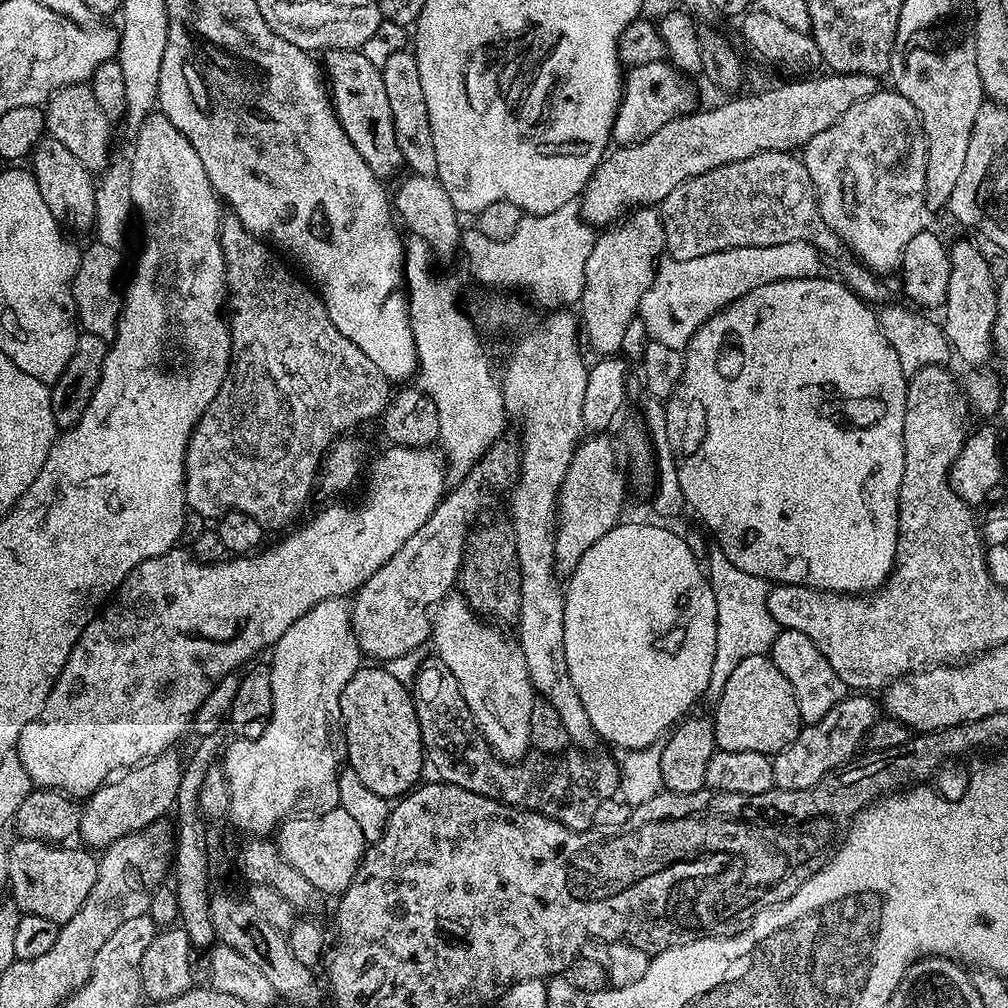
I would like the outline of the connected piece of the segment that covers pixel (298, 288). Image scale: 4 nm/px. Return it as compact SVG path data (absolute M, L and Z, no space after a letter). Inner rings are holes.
M228 214L221 219L220 245L224 251L226 319L228 330L232 334L232 361L228 364L228 376L222 382L220 393L212 399L210 406L196 424L192 437L188 439L188 449L184 455L184 502L191 511L207 518L219 518L227 512L241 512L250 514L250 518L257 520L265 530L284 528L307 506L308 499L312 496L312 487L315 484L317 487L318 484L322 457L328 449L345 434L351 433L348 431L355 424L364 424L375 416L376 419L383 417L384 408L390 399L390 391L388 392L390 382L382 374L382 370L378 370L378 366L374 366L374 362L370 362L370 358L366 358L366 354L362 354L362 350L354 346L354 342L338 334L338 330L329 322L327 314L324 313L324 305L321 304L319 297L314 295L313 289L299 275L291 276L284 269L285 261L265 241L251 236L237 216Z

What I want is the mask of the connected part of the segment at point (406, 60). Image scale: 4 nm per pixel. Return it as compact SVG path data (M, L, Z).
M411 51L390 53L382 60L380 73L382 82L386 82L386 95L394 113L394 134L405 165L417 176L435 176L438 157L434 154L434 134L430 134L430 114L426 110L426 94L422 94L422 77L418 74L415 55Z

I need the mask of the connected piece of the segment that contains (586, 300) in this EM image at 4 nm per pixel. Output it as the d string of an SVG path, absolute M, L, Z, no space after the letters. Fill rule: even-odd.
M652 206L629 211L623 220L615 226L605 227L597 235L594 250L590 250L590 258L586 258L584 289L578 301L578 309L580 308L578 316L582 321L582 332L586 337L587 347L589 344L594 351L600 352L596 354L601 357L611 356L623 349L626 326L631 320L637 319L642 294L646 290L650 290L650 282L654 282L657 263L665 252L662 218L659 211Z

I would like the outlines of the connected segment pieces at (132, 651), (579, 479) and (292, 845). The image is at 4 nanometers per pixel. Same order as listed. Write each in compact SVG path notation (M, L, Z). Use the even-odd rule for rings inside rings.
M388 446L388 449L372 464L372 473L368 476L368 485L364 488L364 501L361 504L356 504L353 508L328 508L325 512L318 513L305 528L298 529L293 536L286 537L281 544L276 544L273 548L265 547L255 554L225 558L213 564L203 564L202 561L198 561L192 556L191 551L177 546L171 548L166 554L142 561L121 582L111 599L103 605L99 615L82 630L66 666L60 671L59 678L52 684L52 689L42 706L42 710L33 720L26 722L26 726L22 726L22 734L16 743L14 755L21 760L31 783L36 788L53 788L56 792L63 792L65 796L87 798L113 774L143 764L153 756L161 756L163 752L169 751L179 742L180 735L186 730L189 731L192 717L196 715L198 706L202 706L202 702L210 694L213 684L216 684L224 676L231 676L237 670L243 669L245 665L252 662L247 662L247 660L254 659L263 648L265 650L271 649L282 638L282 634L286 634L286 630L290 630L290 626L294 626L294 622L298 622L298 618L302 618L302 614L306 614L314 606L318 606L318 602L339 596L348 598L359 592L375 572L382 570L382 566L386 566L386 562L390 562L390 558L394 558L394 554L398 554L398 550L402 550L402 546L406 546L406 541L416 531L422 530L426 518L430 518L430 514L434 514L434 510L445 495L446 461L435 447L401 448Z
M592 434L581 439L576 445L576 453L570 462L570 470L566 470L566 478L560 487L558 502L556 503L556 541L554 554L556 555L556 571L561 577L571 576L572 571L582 562L582 554L598 542L598 538L605 536L610 529L621 523L620 507L624 504L624 472L620 469L620 460L616 457L616 448L612 445L611 435Z
M338 807L334 810L312 815L316 816L310 816L308 818L294 816L285 820L283 824L277 827L274 842L282 856L296 870L301 871L314 886L317 886L320 892L323 892L326 896L331 896L331 894L333 896L339 896L353 880L353 876L357 872L357 866L359 866L360 860L364 856L368 841L365 835L362 834L362 830L359 829L359 825L355 824L355 819L346 810Z

